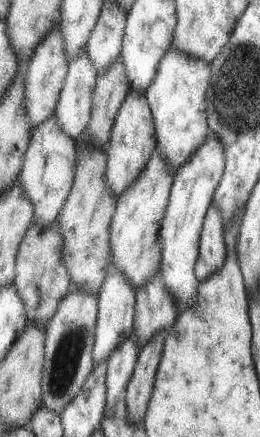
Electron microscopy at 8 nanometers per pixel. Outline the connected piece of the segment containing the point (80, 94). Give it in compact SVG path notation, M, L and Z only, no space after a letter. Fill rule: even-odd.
M85 48L68 62L68 71L54 114L58 117L58 124L76 142L89 124L97 75Z

